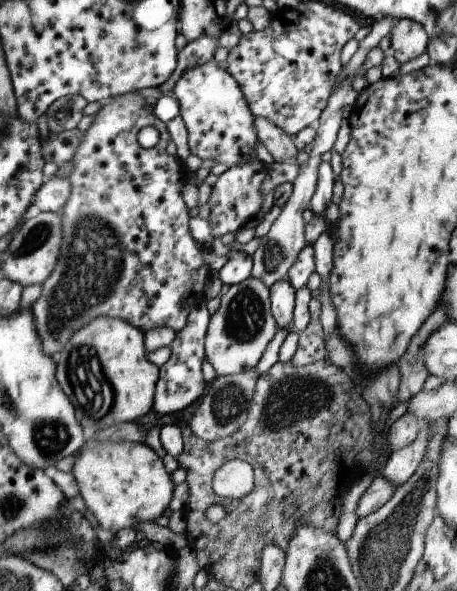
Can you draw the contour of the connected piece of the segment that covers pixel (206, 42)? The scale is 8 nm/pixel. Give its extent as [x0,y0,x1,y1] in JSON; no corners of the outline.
[158,34,218,95]

